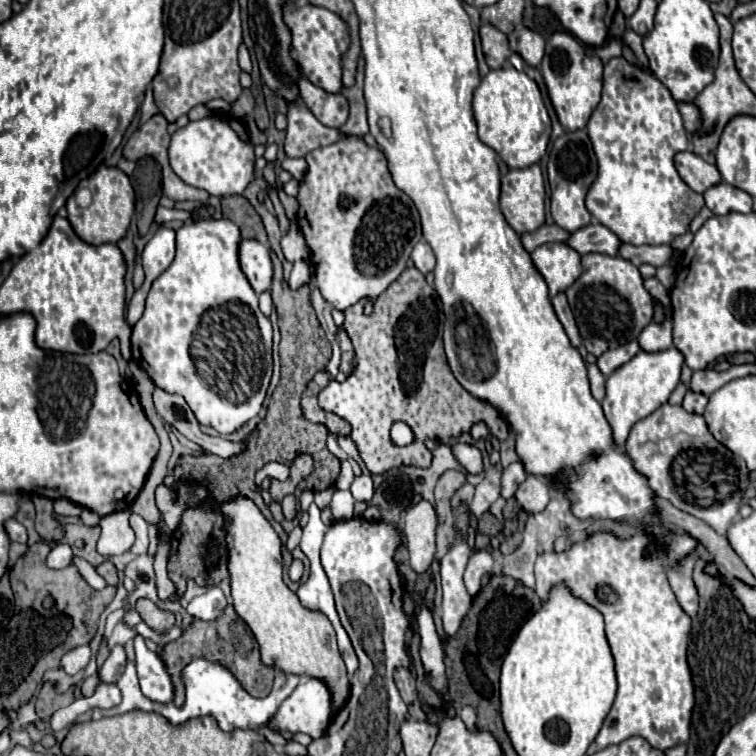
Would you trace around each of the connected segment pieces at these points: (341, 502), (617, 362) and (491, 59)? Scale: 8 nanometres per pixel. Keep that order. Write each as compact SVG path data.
M337 490L333 494L333 500L331 500L331 510L333 510L333 516L337 522L343 522L343 520L351 520L353 518L353 496L349 490Z
M633 340L633 342L627 342L615 350L607 350L603 352L599 358L597 358L597 366L601 370L603 376L609 376L611 372L615 372L619 366L623 366L625 362L629 362L635 354L639 352L639 344Z
M483 24L479 28L479 34L481 34L483 54L485 54L485 60L487 60L489 68L501 68L507 62L507 58L511 56L507 36L491 24Z

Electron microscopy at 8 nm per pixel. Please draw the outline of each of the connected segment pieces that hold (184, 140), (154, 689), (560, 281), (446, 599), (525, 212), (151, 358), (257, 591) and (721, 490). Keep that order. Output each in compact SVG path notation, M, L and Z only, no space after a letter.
M211 116L197 122L189 122L185 128L171 136L169 160L173 172L189 186L203 188L211 196L241 194L255 178L255 154L253 144L239 140L239 136L223 122L223 116Z
M135 636L135 654L137 654L137 674L141 692L159 704L169 704L173 700L173 682L165 670L165 664L157 652L147 650L145 640Z
M561 242L543 244L531 254L535 268L549 286L549 298L555 298L559 292L565 292L579 278L579 258L581 256L575 250Z
M455 542L451 552L447 552L441 560L441 592L443 592L443 626L449 636L453 636L469 606L471 606L471 596L465 588L463 574L469 562L469 548L465 542Z
M537 164L521 170L509 170L501 178L501 212L507 224L517 234L537 230L539 226L545 224L545 184L543 184L541 168Z
M201 220L195 224L185 224L183 228L177 230L177 254L173 264L153 282L149 296L147 296L147 304L145 304L145 312L139 318L139 322L133 326L133 338L131 338L131 348L133 348L133 360L151 376L151 380L155 382L155 386L163 388L165 392L173 392L173 394L181 394L187 404L191 406L191 410L195 412L197 420L205 426L215 428L219 434L231 434L235 430L239 430L249 418L253 418L265 398L269 380L271 380L271 320L259 310L257 306L257 294L251 290L251 284L247 282L245 274L239 270L239 260L237 260L237 248L239 248L239 228L231 222L231 220Z
M237 498L235 502L227 502L221 506L221 512L227 520L227 546L229 546L229 574L231 574L231 596L235 612L247 622L251 632L255 634L261 650L261 662L265 666L279 668L285 674L295 676L311 676L321 680L329 692L331 692L331 704L333 712L331 718L341 710L341 706L347 702L347 668L339 654L335 630L331 622L319 614L311 612L301 606L295 592L287 588L283 582L283 564L281 564L281 540L275 534L269 520L261 514L261 510L249 500L249 498Z
M663 404L661 408L657 408L653 414L649 414L643 420L639 420L631 428L631 434L627 438L625 450L627 450L627 456L633 462L633 468L641 476L647 478L649 488L657 496L669 500L679 510L689 512L689 514L701 518L703 522L707 522L709 526L713 526L719 534L727 532L727 526L733 522L733 518L739 512L743 490L749 486L749 478L747 478L749 470L747 470L743 458L731 454L721 442L717 442L709 434L703 416L699 416L699 414L687 414L681 406Z

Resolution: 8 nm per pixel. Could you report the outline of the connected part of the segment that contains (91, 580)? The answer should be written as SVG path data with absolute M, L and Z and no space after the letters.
M79 557L73 558L73 564L77 567L77 570L81 572L81 576L85 578L86 582L95 590L101 590L107 585L102 576L99 575L96 568L92 566L87 560Z

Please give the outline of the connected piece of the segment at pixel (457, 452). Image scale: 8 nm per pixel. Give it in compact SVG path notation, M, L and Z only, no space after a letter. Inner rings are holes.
M457 442L451 446L451 452L455 460L469 472L469 474L481 474L483 472L483 456L477 446Z

